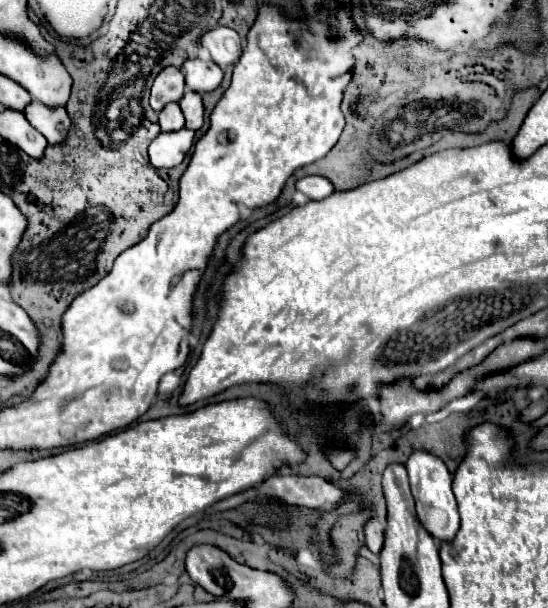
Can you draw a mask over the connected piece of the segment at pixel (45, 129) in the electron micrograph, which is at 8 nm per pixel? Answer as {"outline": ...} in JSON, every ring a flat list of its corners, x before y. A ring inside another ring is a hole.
{"outline":[[32,100,24,108,24,116,48,140,48,144,62,142,70,130,70,118,62,106,50,108]]}

